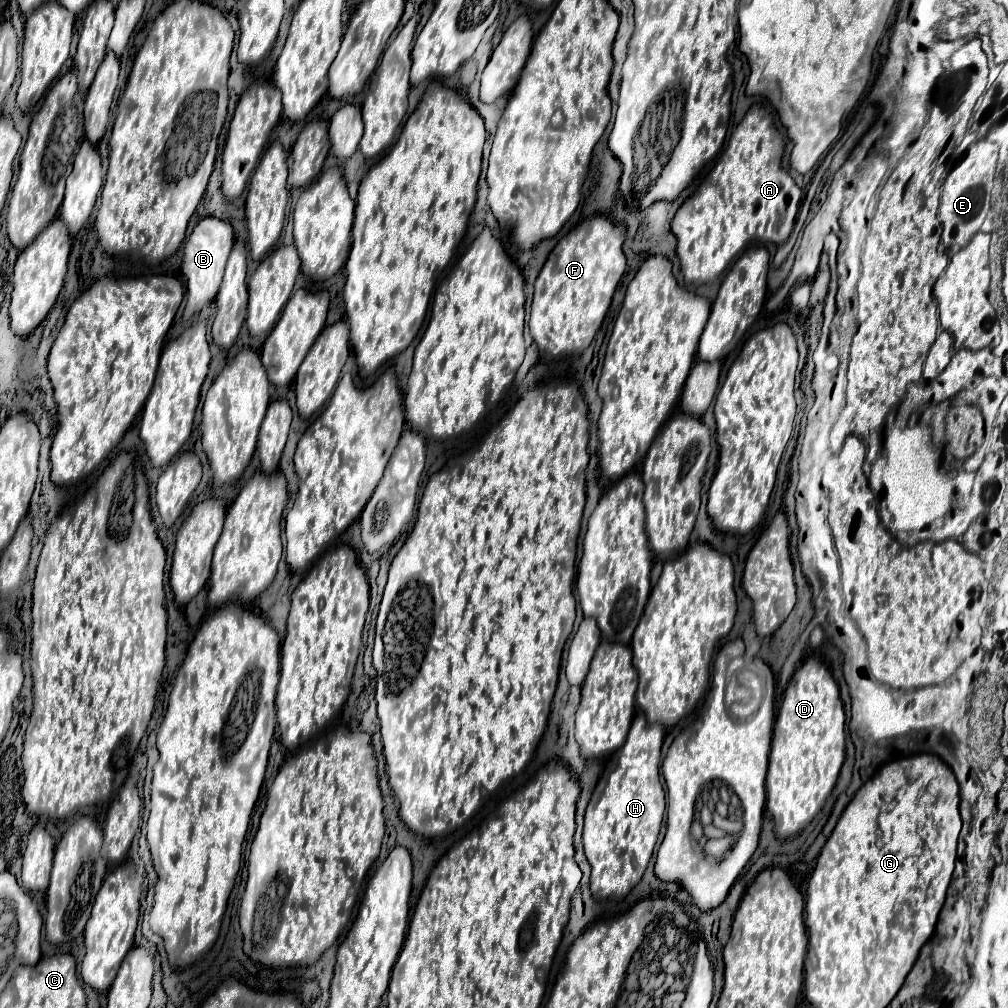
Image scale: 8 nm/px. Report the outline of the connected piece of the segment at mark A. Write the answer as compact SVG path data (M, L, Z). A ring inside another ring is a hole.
M751 106L745 118L733 130L727 148L719 156L715 168L697 186L697 190L679 206L671 222L671 230L677 236L677 256L681 260L681 272L685 282L715 280L735 260L735 254L739 254L747 246L747 242L754 238L762 238L763 242L768 241L773 244L783 244L789 238L803 192L797 188L793 178L781 168L783 152L785 152L785 142L779 130L773 126L769 112L761 106Z

